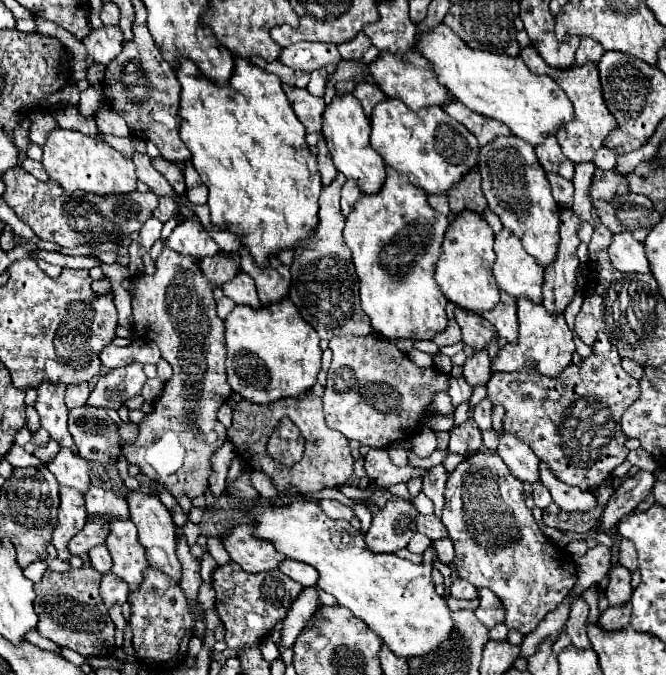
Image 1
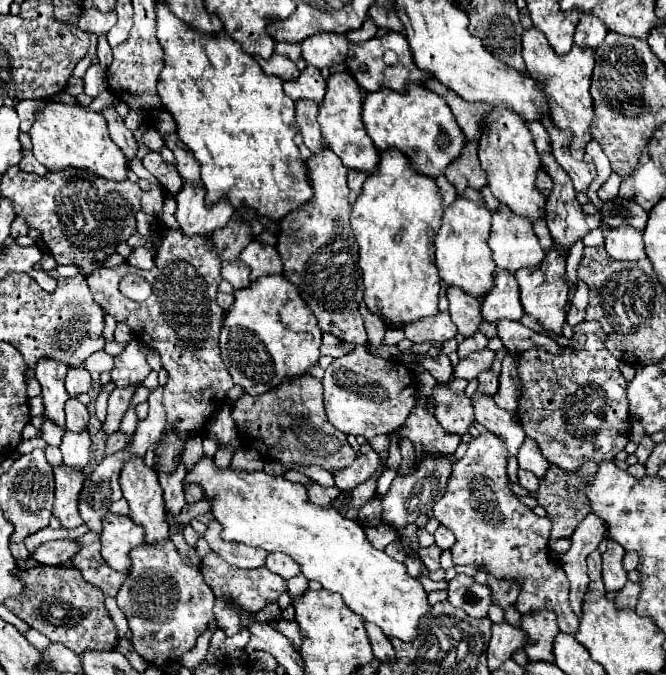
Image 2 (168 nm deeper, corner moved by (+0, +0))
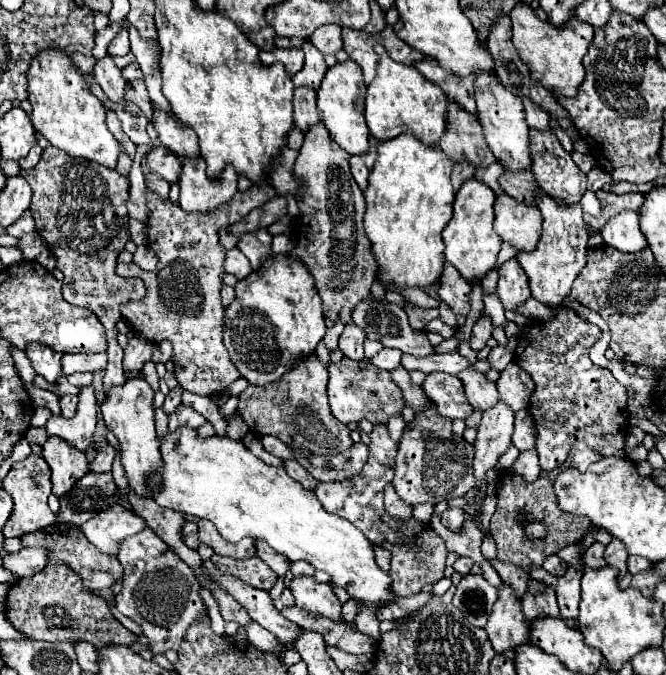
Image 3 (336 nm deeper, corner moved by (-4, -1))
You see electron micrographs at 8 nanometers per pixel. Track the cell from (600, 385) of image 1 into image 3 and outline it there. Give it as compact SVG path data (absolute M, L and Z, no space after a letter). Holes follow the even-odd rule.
M558 306L552 310L554 318L532 322L522 328L514 352L514 362L526 370L536 384L530 398L530 414L536 420L536 450L540 466L546 472L558 468L568 458L576 440L586 442L602 456L622 456L628 422L626 388L610 370L592 364L588 356L590 348L600 338L600 328L582 320L570 308Z

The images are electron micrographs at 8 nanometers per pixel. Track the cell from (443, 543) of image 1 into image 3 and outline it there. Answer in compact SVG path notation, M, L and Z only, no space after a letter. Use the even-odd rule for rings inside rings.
M450 506L442 512L442 524L452 532L458 532L462 528L464 520L466 520L466 514L464 514L464 508L460 508L460 506Z

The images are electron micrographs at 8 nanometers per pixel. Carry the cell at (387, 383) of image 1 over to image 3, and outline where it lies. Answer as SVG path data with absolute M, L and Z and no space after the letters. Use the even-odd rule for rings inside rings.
M344 356L338 364L330 364L328 372L330 372L330 382L328 382L330 410L334 418L340 420L342 424L358 422L362 418L370 420L372 424L378 424L402 412L404 398L398 386L394 386L388 370L380 370L368 360L350 360Z

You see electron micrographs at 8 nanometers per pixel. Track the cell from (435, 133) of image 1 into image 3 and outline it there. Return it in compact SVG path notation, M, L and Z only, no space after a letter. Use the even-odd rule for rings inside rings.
M376 44L374 52L378 54L378 68L374 80L366 86L366 122L372 136L382 142L410 130L424 144L436 144L446 130L446 94L414 66L394 62L382 44Z

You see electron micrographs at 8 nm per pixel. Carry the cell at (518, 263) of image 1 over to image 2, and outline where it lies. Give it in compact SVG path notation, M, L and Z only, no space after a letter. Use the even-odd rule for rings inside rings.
M504 205L492 215L488 247L492 249L494 263L508 273L516 273L524 267L536 269L544 259L544 251L530 221L526 221L526 217L514 217Z

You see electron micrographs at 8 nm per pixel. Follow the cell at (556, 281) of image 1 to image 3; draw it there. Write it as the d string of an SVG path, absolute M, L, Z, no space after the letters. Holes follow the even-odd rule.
M530 128L530 156L532 156L532 172L536 176L542 190L550 192L560 204L578 204L582 194L586 192L586 174L578 170L578 166L572 162L570 154L562 148L558 138L552 130L536 130Z

